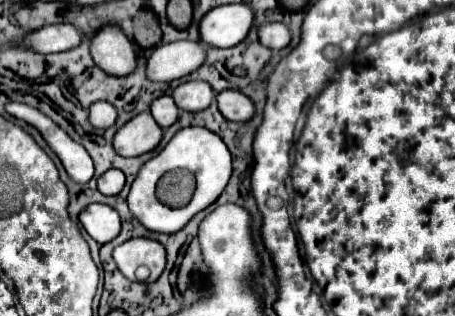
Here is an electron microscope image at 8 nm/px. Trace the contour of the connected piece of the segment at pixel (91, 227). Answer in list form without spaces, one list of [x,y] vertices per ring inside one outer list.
[[[92,203],[80,213],[80,223],[86,229],[86,233],[98,241],[100,245],[112,241],[120,233],[120,215],[116,209],[102,205],[102,203]]]

